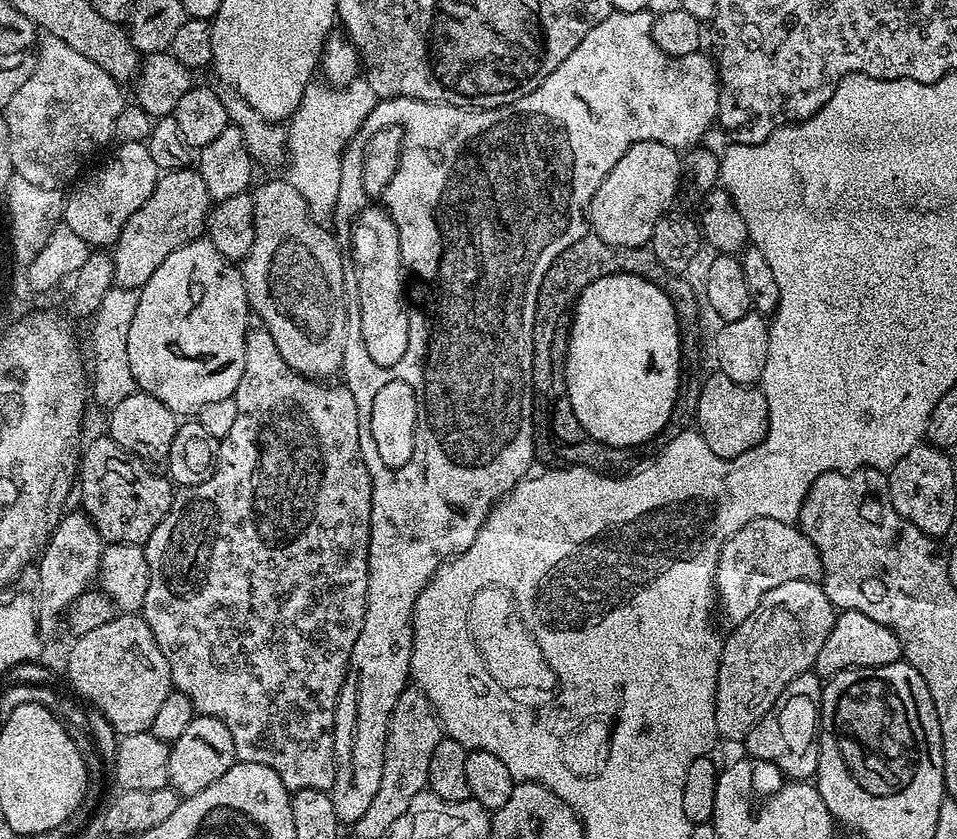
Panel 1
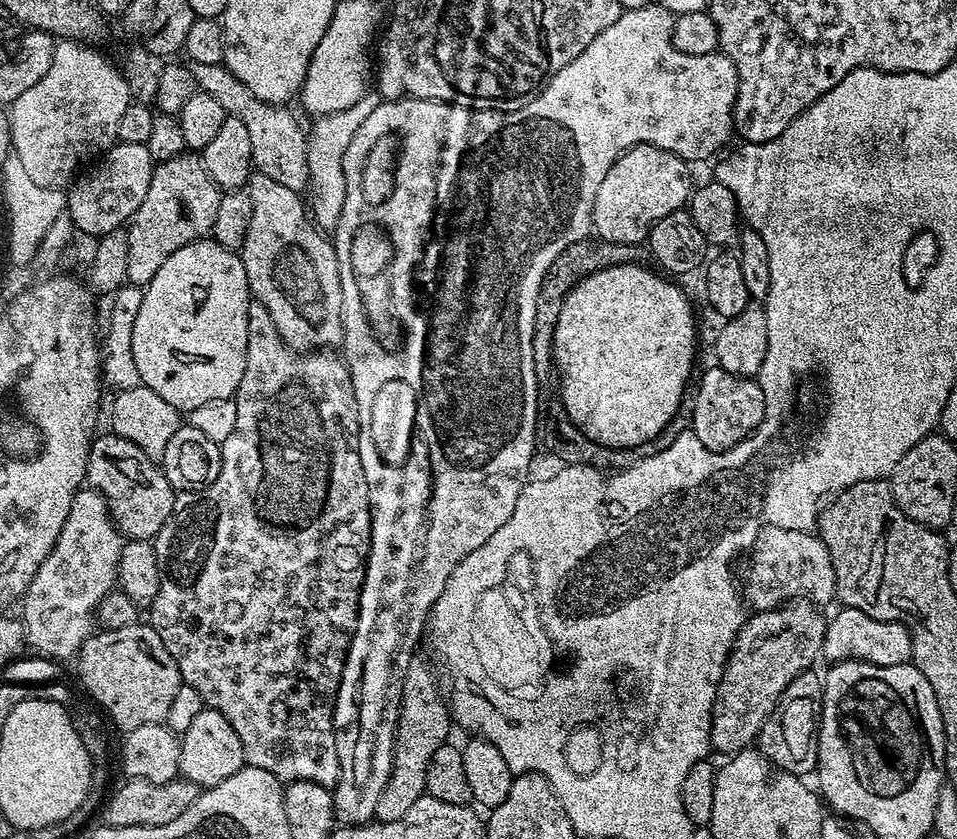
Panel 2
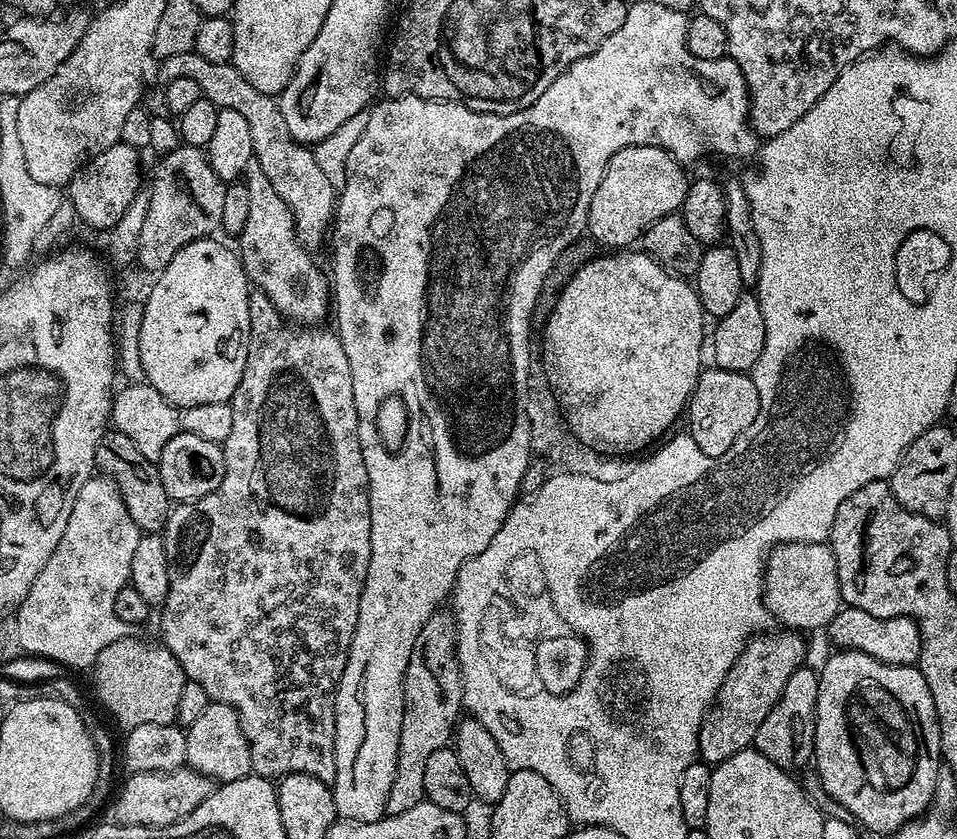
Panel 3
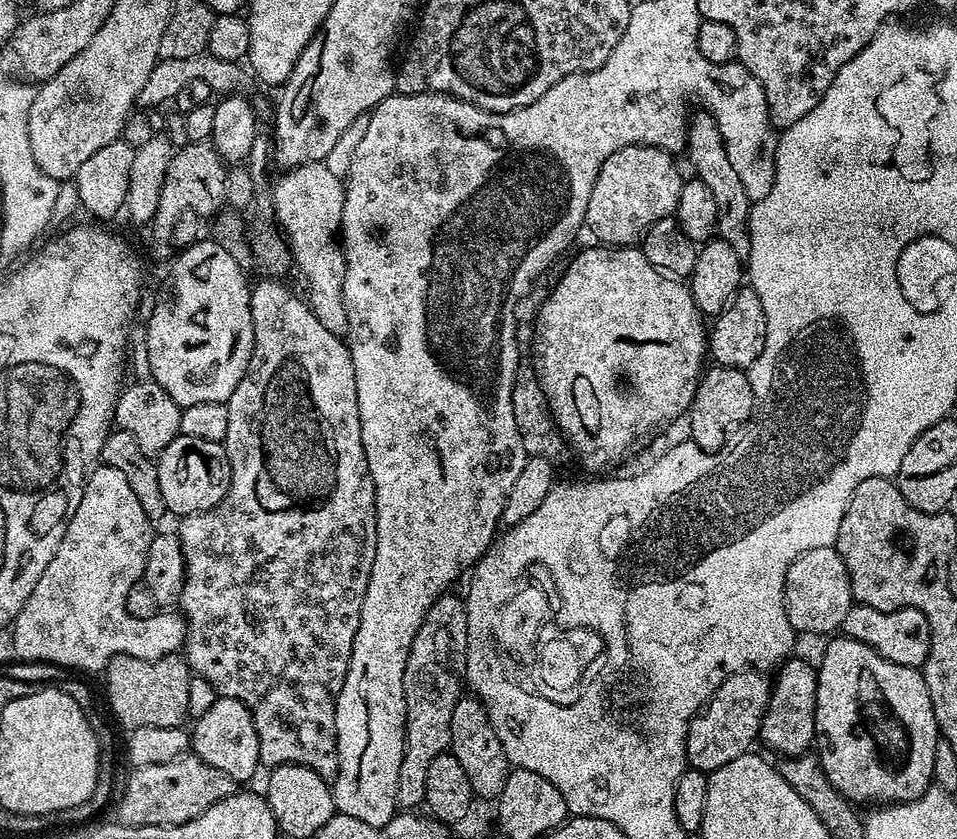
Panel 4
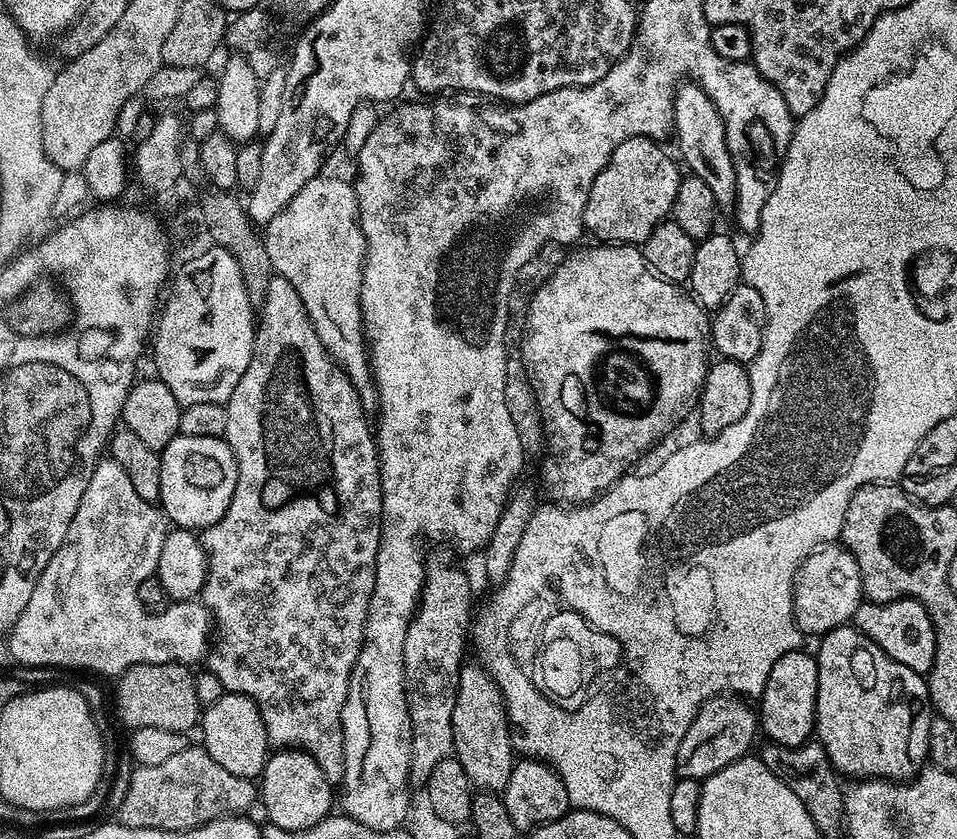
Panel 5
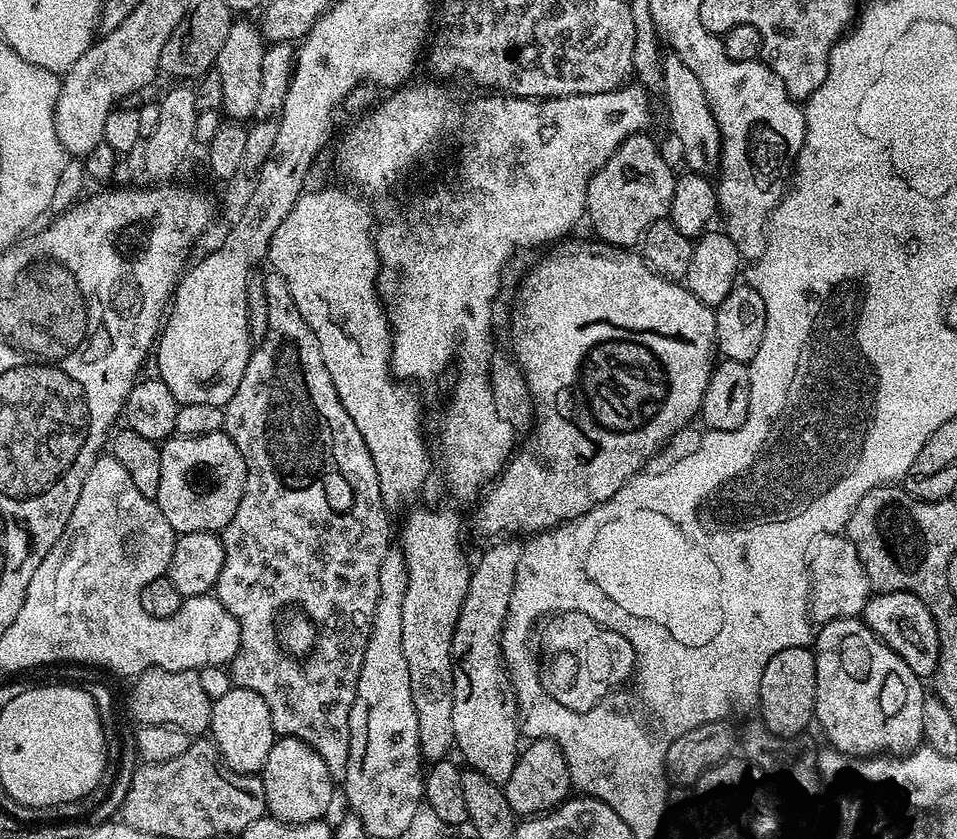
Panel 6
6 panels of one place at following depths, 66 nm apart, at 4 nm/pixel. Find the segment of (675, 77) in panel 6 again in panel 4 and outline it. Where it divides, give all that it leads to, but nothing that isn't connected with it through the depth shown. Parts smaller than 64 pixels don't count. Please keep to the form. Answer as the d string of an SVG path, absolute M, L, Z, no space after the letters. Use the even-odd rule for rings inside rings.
M696 110L689 115L687 121L686 157L692 163L695 179L706 182L710 186L710 195L714 197L714 206L718 209L718 226L716 236L734 249L734 254L747 258L750 254L750 230L748 219L752 213L753 201L746 194L746 186L742 186L742 178L734 170L730 162L730 154L726 154L726 146L722 142L722 134L718 124L709 112Z

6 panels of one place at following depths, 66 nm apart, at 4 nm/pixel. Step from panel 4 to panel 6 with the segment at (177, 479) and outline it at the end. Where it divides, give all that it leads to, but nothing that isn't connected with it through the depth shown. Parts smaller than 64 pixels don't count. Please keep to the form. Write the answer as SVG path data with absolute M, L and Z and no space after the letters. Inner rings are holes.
M224 431L201 436L178 436L160 444L160 465L162 478L158 478L158 494L154 497L156 505L162 510L162 518L170 522L170 526L178 534L185 532L223 533L224 527L234 518L234 510L238 510L238 502L242 502L242 494L246 490L246 462L234 446L232 439Z

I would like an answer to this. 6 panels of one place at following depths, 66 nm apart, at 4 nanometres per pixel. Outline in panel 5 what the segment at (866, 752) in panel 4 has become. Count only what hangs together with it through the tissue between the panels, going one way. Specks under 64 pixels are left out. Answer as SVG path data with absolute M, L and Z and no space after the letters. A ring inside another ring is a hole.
M855 626L835 628L819 637L820 649L815 649L816 665L818 666L818 698L816 699L816 726L814 729L815 739L823 746L828 755L829 762L837 773L844 772L848 778L871 778L885 782L908 782L913 776L920 773L928 760L928 747L930 746L930 722L934 715L928 699L928 682L921 673L910 670L910 666L902 666L902 662L894 662L881 650L866 634L862 634Z

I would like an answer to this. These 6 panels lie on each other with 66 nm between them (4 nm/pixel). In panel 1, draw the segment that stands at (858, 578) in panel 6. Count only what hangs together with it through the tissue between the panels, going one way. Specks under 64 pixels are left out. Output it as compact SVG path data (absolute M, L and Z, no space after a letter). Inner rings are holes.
M774 518L751 520L724 543L718 554L716 599L719 619L721 616L728 626L741 624L774 586L795 580L816 580L821 572L818 550L795 523L778 522Z

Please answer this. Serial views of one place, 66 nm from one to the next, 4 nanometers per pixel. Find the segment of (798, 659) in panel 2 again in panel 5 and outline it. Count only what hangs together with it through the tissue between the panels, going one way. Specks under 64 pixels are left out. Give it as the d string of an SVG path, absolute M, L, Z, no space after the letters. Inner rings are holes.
M721 694L703 704L694 722L690 722L690 730L686 730L682 746L678 746L676 775L679 779L703 782L718 774L718 770L730 766L730 762L749 755L751 748L748 747L756 732L758 736L758 712L748 704L751 703L747 699L736 694Z

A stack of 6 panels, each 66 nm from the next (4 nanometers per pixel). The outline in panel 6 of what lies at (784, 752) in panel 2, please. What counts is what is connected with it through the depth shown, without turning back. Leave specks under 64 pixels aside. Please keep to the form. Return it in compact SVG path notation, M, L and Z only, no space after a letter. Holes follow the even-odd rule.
M790 646L790 650L778 650L766 670L762 670L760 683L759 719L779 736L799 737L800 732L813 723L816 714L816 653L811 647Z

